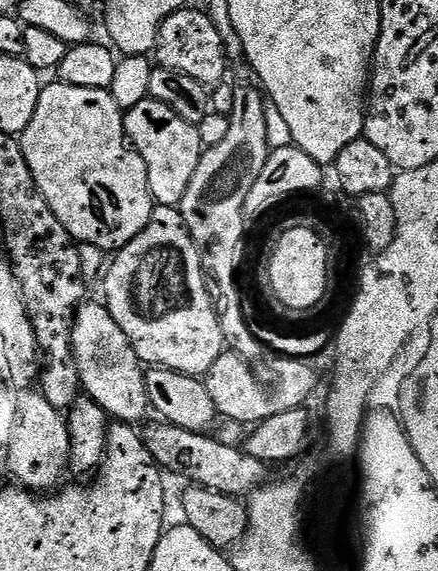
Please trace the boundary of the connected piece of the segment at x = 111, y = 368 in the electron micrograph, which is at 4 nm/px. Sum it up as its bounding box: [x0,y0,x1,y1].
[71,302,149,425]

